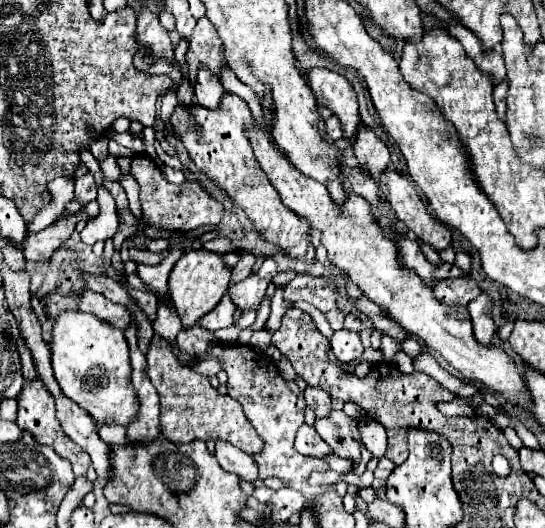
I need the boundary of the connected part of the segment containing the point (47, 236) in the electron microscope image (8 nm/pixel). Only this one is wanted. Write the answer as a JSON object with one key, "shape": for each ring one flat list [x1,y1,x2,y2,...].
{"shape":[[72,213,64,219,58,219,56,223,48,225,46,229,38,233,30,233,22,243,22,253,26,261,46,261,52,257,52,253,62,247,62,243,74,233,76,223,82,219,82,213]]}

